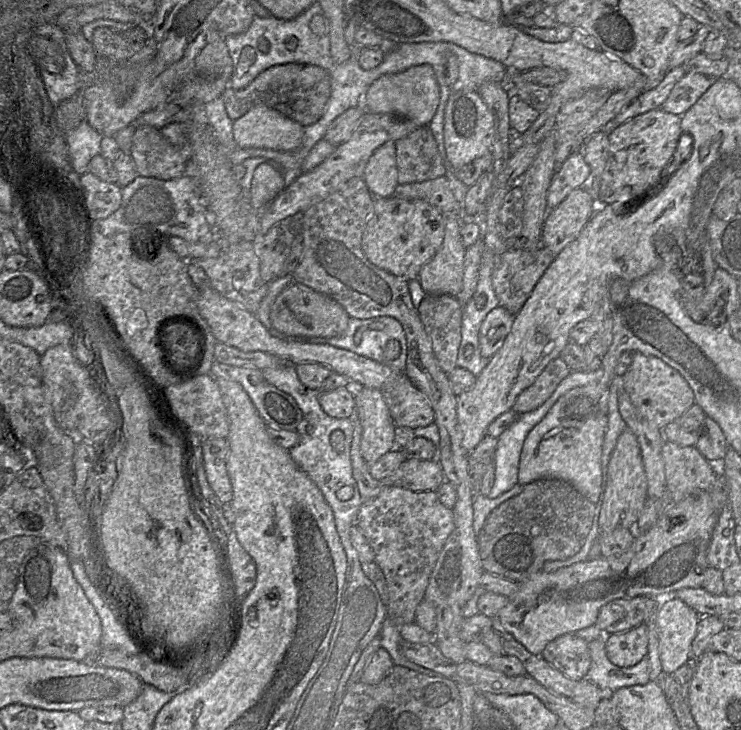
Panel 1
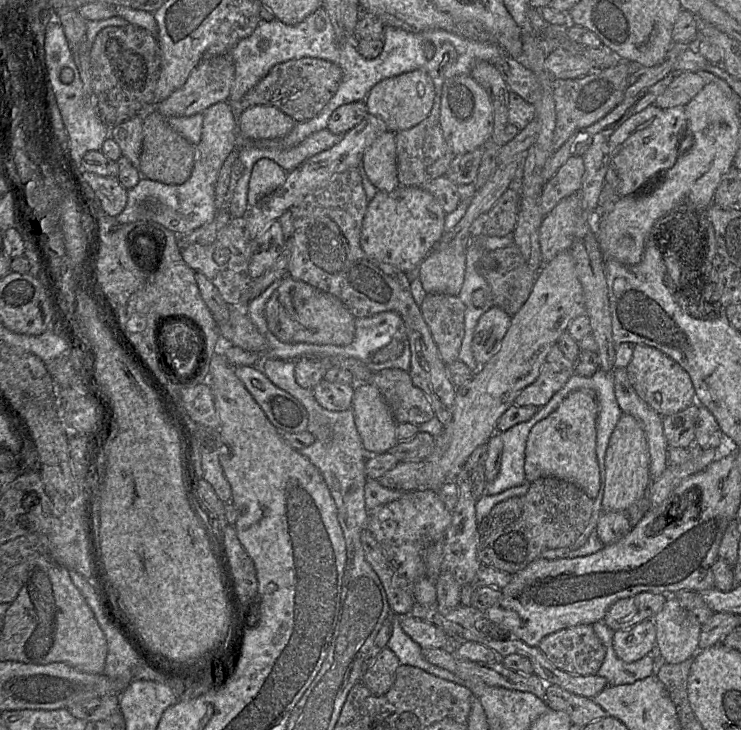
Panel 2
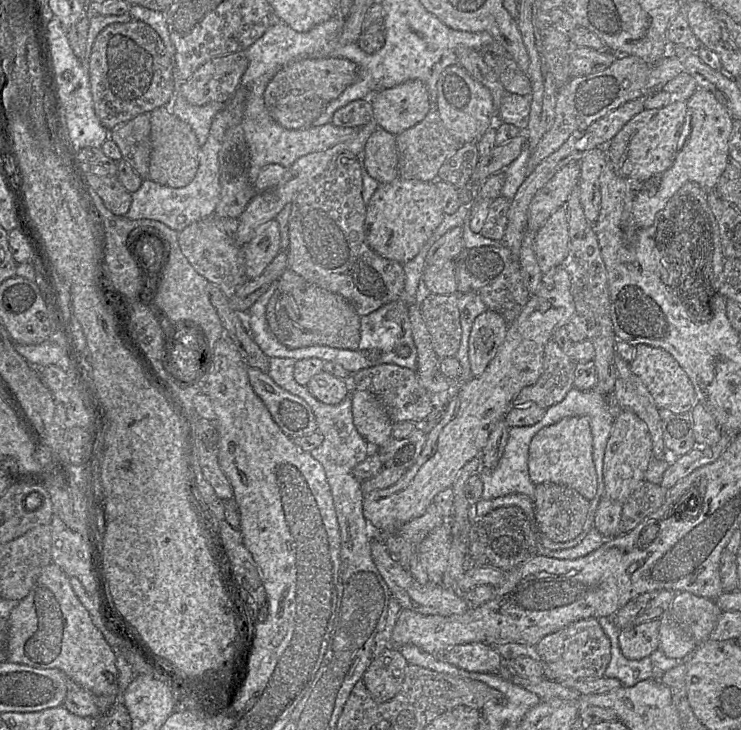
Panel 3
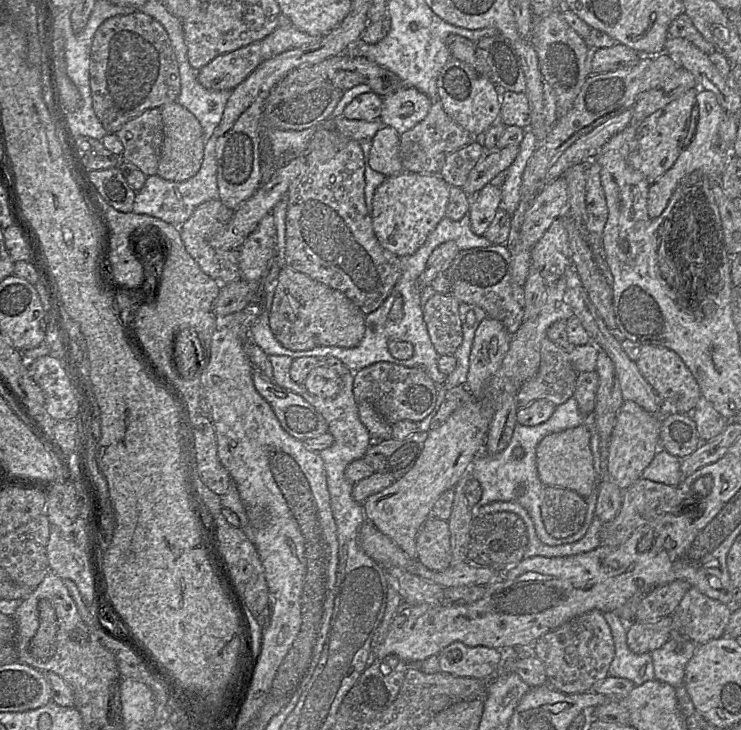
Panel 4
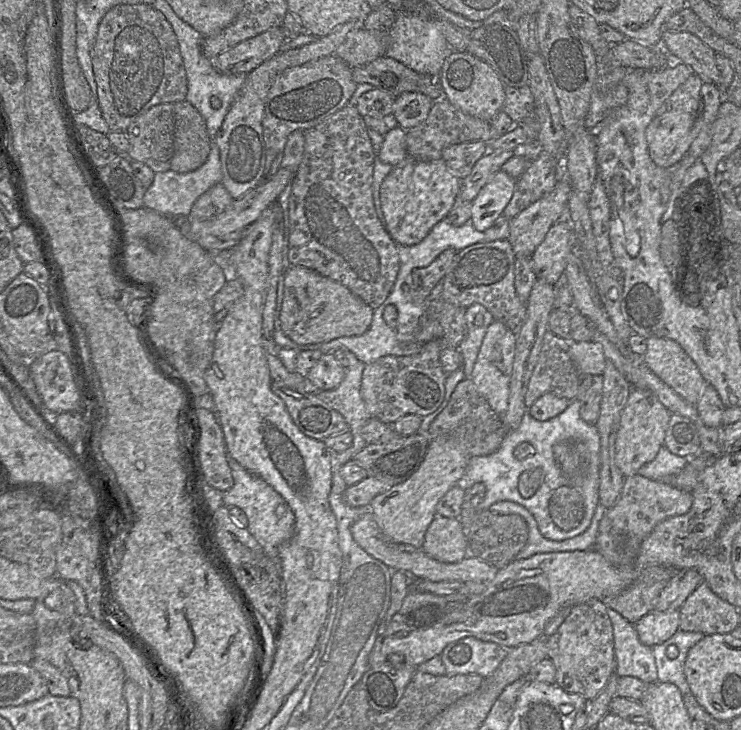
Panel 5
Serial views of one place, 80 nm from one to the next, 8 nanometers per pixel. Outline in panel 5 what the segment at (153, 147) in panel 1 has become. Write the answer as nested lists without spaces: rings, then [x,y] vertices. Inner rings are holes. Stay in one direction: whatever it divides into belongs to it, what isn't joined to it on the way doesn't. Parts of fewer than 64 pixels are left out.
[[[190,102],[174,103],[174,154],[169,170],[188,173],[202,166],[211,138],[204,118]]]

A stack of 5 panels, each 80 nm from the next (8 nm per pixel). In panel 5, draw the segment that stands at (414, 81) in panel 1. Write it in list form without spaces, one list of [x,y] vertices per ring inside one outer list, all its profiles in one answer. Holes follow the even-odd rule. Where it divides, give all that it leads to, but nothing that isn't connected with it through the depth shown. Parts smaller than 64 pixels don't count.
[[[403,92],[395,98],[392,114],[399,127],[409,130],[428,117],[433,102],[421,92]]]

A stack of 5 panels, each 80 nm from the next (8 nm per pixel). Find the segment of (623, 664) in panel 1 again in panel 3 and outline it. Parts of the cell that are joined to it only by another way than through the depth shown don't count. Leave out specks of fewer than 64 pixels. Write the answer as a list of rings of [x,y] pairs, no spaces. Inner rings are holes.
[[[654,619],[621,630],[618,641],[623,656],[628,660],[650,656],[659,647],[659,626],[659,619]]]

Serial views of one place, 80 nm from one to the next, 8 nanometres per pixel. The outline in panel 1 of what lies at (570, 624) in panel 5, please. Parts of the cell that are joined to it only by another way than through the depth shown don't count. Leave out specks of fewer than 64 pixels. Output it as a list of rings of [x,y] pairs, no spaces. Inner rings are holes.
[[[575,633],[563,634],[549,642],[542,657],[572,680],[585,679],[591,665],[589,643]]]

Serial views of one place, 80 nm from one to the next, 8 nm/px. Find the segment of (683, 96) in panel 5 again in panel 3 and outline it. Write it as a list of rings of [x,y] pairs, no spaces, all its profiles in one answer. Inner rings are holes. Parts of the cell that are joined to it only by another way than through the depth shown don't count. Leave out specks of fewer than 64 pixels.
[[[677,101],[661,109],[645,109],[632,118],[606,146],[608,163],[615,174],[632,180],[635,192],[651,177],[667,171],[679,151],[679,138],[686,121],[687,101]]]

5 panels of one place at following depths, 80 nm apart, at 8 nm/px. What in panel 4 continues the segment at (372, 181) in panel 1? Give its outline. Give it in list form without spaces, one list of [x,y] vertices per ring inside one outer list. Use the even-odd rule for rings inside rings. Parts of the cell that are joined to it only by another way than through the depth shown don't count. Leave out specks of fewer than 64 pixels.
[[[384,127],[371,139],[367,164],[386,177],[399,174],[402,169],[400,159],[400,134],[392,127]]]

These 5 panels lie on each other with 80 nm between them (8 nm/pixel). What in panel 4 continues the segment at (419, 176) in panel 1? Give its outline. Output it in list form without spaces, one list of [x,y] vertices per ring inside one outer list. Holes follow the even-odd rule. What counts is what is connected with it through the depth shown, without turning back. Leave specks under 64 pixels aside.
[[[436,99],[426,117],[400,136],[402,169],[419,174],[437,174],[451,153],[479,141],[480,138],[481,136],[475,136],[453,121],[444,111],[441,102]]]

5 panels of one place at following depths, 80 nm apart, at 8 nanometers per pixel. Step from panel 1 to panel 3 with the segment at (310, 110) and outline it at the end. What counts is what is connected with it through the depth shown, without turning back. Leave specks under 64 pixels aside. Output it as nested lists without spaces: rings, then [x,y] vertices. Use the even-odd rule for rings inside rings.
[[[303,58],[280,69],[268,83],[263,98],[267,107],[292,106],[313,98],[329,103],[358,78],[359,67],[346,58]]]

